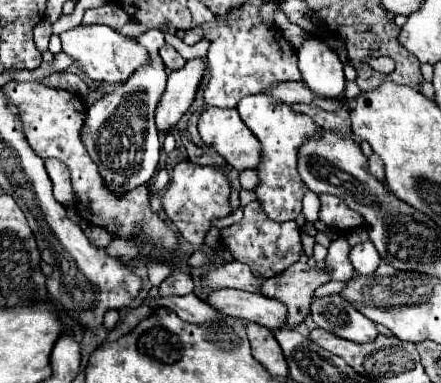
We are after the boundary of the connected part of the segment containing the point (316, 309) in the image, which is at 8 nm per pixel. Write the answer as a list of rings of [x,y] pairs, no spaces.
[[[339,295],[315,299],[311,305],[311,315],[321,329],[347,341],[369,343],[379,335],[375,323],[355,311],[355,307],[349,307],[345,299],[339,299]]]

